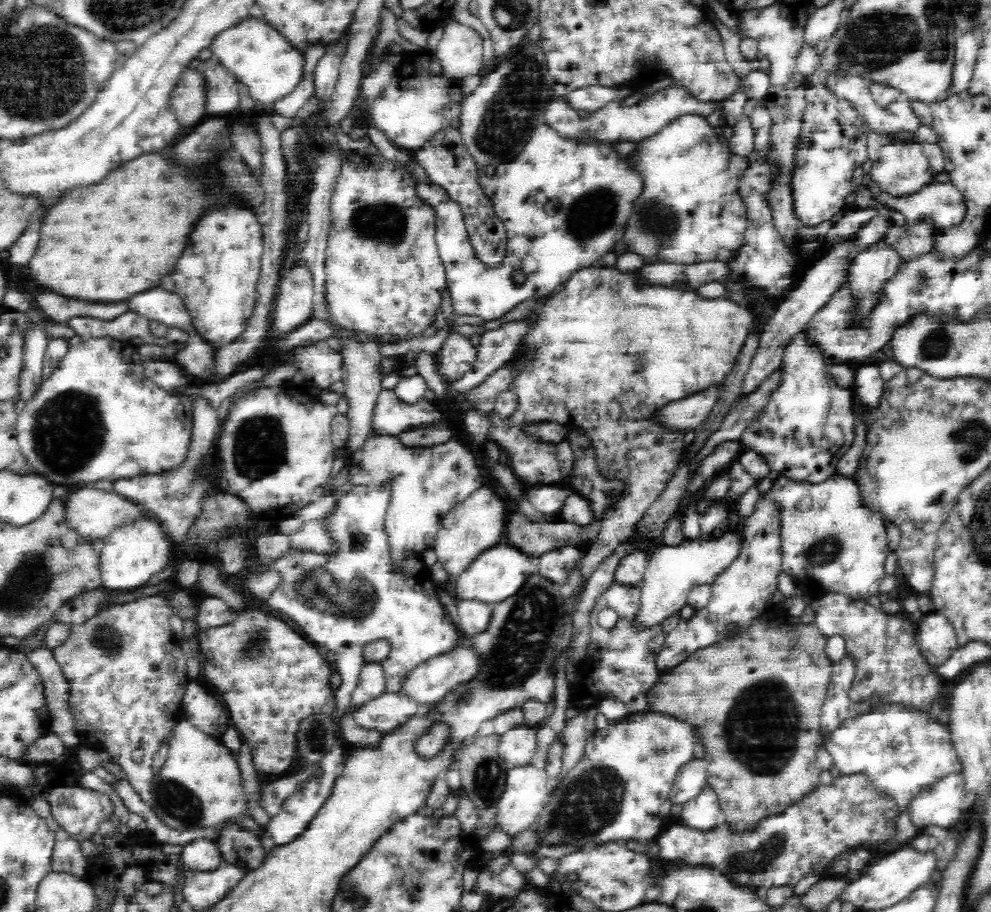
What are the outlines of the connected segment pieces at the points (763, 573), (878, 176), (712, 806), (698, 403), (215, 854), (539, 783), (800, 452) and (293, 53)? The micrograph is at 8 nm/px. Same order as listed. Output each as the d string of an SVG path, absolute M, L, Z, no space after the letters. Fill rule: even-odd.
M772 492L760 494L754 506L754 512L743 519L742 529L738 531L741 539L741 546L736 560L718 575L718 578L711 584L712 596L710 602L704 608L697 609L695 615L690 620L680 620L677 629L668 632L664 643L664 648L660 651L657 658L657 665L662 672L668 672L669 669L678 666L690 654L695 653L697 650L710 646L714 642L728 637L727 625L734 623L738 628L749 626L752 618L758 618L765 610L766 602L770 598L770 594L777 588L777 575L781 571L781 534L782 534L782 503L772 495Z
M912 134L912 140L908 140L908 142L900 140L884 144L880 148L878 160L868 163L867 167L871 177L878 183L884 195L896 200L915 195L920 189L927 188L928 185L935 182L936 175L933 174L928 164L928 158L924 155L922 143L914 134Z
M708 786L700 794L685 802L682 806L679 822L690 829L702 833L711 832L722 824L721 806L717 794Z
M714 382L702 392L668 405L663 410L663 422L666 422L667 426L695 429L711 415L712 409L717 405L716 402L719 401L720 388L722 388L722 382Z
M194 838L183 845L181 851L184 864L200 872L216 870L223 861L223 851L216 841L208 838Z
M532 764L508 769L504 790L496 802L496 810L492 816L494 817L494 829L500 828L508 838L511 838L511 842L514 842L521 832L532 829L545 800L550 794L551 791L547 787L547 775L544 770L536 769Z
M810 322L790 336L780 358L776 383L768 390L764 406L740 434L741 452L756 452L765 458L771 470L793 481L828 480L854 438L855 396L851 388L841 387L835 381L826 353L811 334Z
M249 18L232 29L224 30L216 36L210 50L214 59L220 61L225 70L232 72L238 82L244 83L249 95L266 110L298 89L307 73L304 50L288 42L263 18Z

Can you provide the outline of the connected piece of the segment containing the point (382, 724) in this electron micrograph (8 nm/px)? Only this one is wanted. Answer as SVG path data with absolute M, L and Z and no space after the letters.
M385 690L378 698L369 700L352 713L358 728L368 732L386 733L400 726L406 718L410 718L421 710L416 701L408 701L398 693Z

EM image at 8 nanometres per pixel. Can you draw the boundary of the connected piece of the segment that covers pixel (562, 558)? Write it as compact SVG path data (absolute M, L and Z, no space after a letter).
M562 543L554 549L541 557L539 573L561 586L568 572L576 566L581 556L581 548L574 543Z

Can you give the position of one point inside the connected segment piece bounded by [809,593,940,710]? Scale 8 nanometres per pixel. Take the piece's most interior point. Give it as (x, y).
(889, 660)

